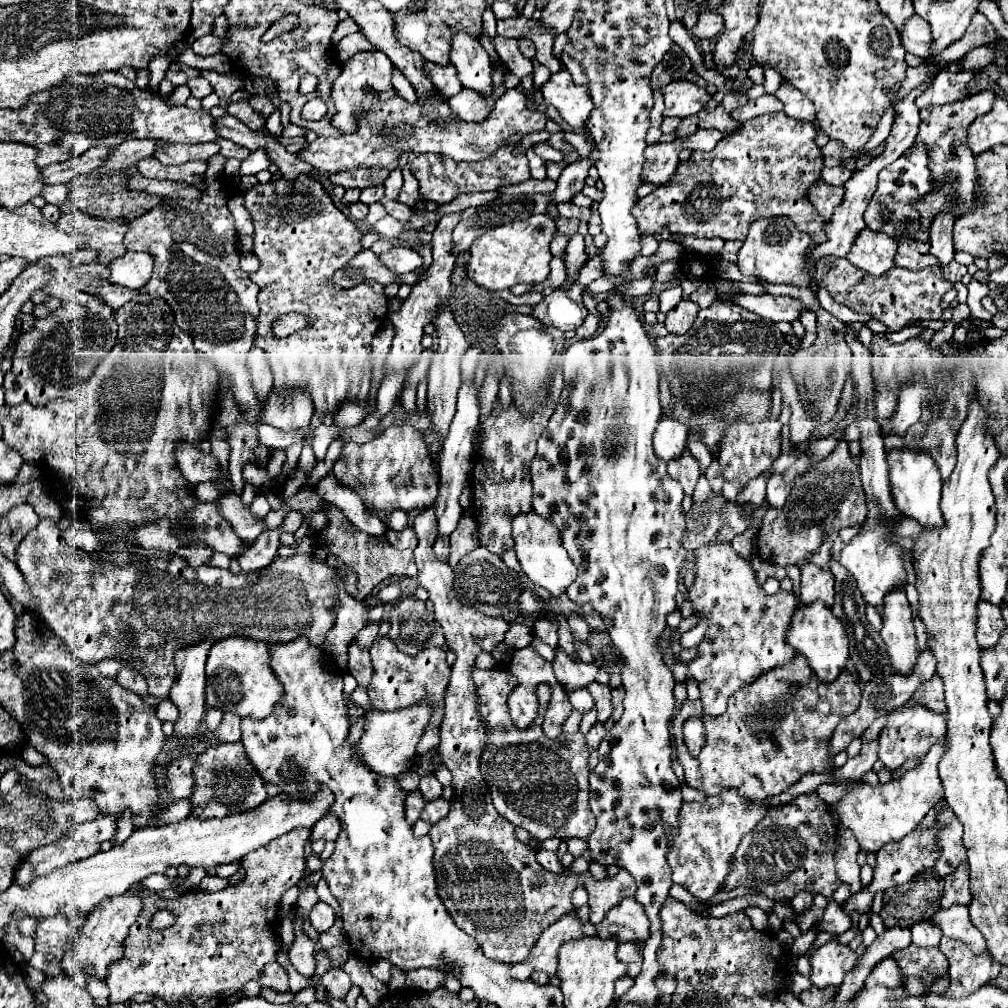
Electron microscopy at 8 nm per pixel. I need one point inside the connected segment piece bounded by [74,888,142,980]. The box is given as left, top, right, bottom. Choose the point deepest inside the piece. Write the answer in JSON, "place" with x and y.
{"place":[100,943]}

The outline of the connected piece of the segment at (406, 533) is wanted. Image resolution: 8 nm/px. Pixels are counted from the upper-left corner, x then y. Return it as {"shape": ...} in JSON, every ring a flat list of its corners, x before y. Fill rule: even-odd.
{"shape":[[408,526,408,528,404,528,402,532,396,532,396,530,388,530,386,532,386,538,388,538,388,542,394,546,394,548,398,548,398,550,406,550,406,548,416,548,416,532]]}

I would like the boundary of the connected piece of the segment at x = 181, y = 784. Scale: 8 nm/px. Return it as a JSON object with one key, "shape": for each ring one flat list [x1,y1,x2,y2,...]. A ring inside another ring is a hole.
{"shape":[[182,756,180,760,174,760,168,766,166,772,166,788,170,790,172,800,180,800,180,798,188,798,194,790,194,776,192,776,192,768,194,768,196,760]]}

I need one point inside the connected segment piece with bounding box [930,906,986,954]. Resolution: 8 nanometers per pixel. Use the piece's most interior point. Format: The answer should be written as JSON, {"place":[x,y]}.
{"place":[954,922]}

